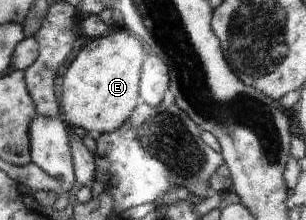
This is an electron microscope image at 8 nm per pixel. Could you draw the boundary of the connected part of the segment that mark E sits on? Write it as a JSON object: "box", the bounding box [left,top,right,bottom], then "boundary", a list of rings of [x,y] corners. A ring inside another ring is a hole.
{"box":[62,29,144,134],"boundary":[[[111,29],[107,35],[90,40],[82,47],[70,68],[64,74],[62,82],[62,113],[69,127],[83,128],[90,134],[110,133],[123,126],[138,106],[138,80],[141,80],[140,70],[144,61],[144,48],[138,42],[137,36],[132,36],[125,29]]]}

